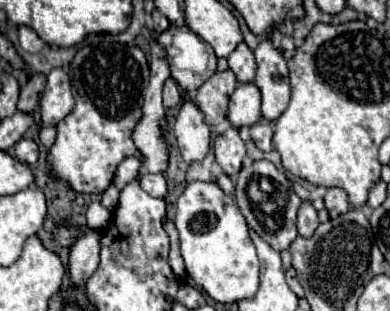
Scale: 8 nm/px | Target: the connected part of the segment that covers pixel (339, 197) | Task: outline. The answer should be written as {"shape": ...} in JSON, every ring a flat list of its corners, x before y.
{"shape":[[338,187,328,189,328,193,324,195,324,205,326,205,326,209,328,209,328,213,330,213,332,219,336,219,336,215,342,215,344,211,350,209,346,191,342,191,342,189,338,189]]}

